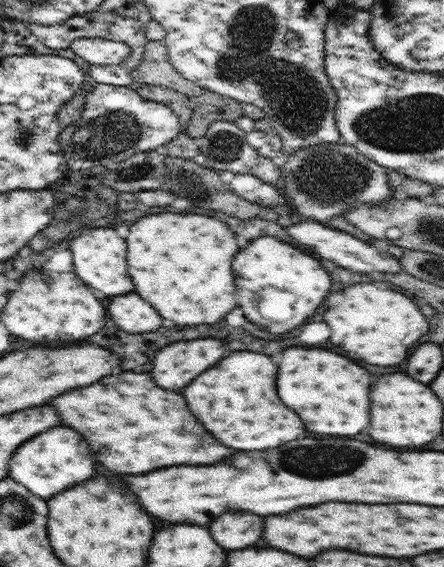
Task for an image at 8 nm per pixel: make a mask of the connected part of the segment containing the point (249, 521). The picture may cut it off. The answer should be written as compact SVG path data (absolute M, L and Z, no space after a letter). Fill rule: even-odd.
M224 513L210 525L214 541L224 549L254 545L264 531L264 519L254 513Z

